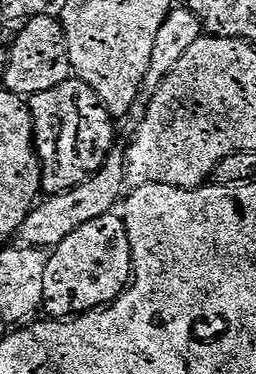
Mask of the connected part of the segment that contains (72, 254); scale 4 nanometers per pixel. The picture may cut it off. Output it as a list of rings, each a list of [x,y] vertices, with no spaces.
[[[111,211],[84,223],[53,246],[44,267],[44,309],[51,318],[70,319],[115,301],[126,292],[134,271],[134,252],[128,243],[126,222]]]

